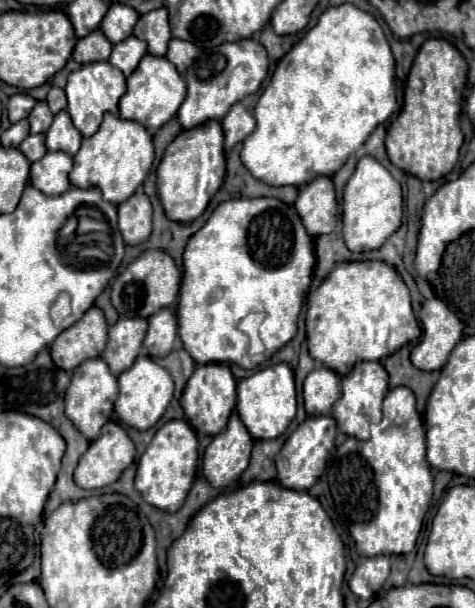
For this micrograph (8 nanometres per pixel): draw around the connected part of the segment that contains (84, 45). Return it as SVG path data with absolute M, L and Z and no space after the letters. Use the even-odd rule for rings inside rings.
M96 29L96 33L78 39L72 59L78 63L106 61L110 57L110 51L112 51L112 43L104 37L104 33L100 33L100 29Z

